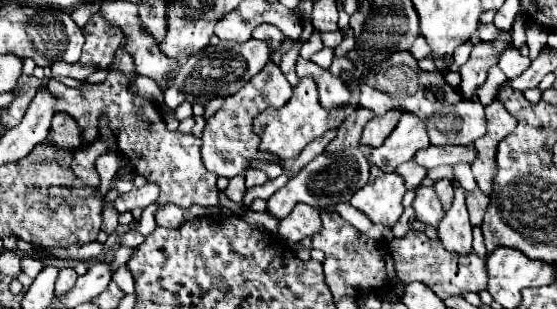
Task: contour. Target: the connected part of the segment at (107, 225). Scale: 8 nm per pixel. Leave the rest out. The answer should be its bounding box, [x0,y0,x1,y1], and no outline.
[103,203,119,235]

